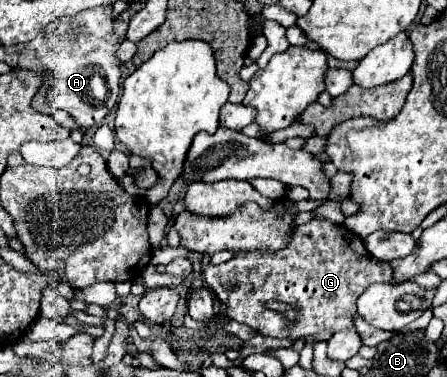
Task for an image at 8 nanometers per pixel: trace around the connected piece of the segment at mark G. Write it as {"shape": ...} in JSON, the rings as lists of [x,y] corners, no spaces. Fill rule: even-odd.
{"shape":[[[315,218],[307,224],[301,224],[295,228],[291,244],[279,252],[245,252],[233,256],[229,262],[213,266],[209,264],[205,268],[203,280],[205,284],[217,294],[221,304],[227,304],[227,316],[231,320],[237,320],[241,324],[251,326],[263,336],[273,336],[273,338],[299,338],[299,336],[317,336],[323,330],[343,330],[353,326],[353,314],[355,314],[355,302],[357,298],[367,290],[367,286],[375,282],[391,282],[393,270],[389,262],[375,264],[371,260],[371,254],[365,250],[363,240],[347,230],[345,226],[331,224],[327,220]],[[269,300],[279,300],[285,304],[299,304],[299,318],[295,324],[285,326],[285,320],[277,316],[277,312],[271,312],[265,308]]]}

